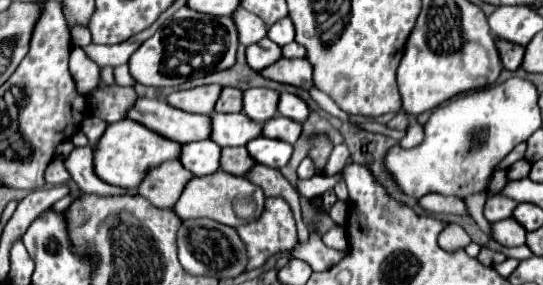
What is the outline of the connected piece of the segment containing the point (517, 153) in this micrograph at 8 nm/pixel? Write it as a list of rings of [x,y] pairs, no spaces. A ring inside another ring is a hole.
[[[522,142],[516,146],[502,161],[499,163],[495,170],[507,169],[516,161],[524,158],[524,153],[526,151],[526,142]]]

